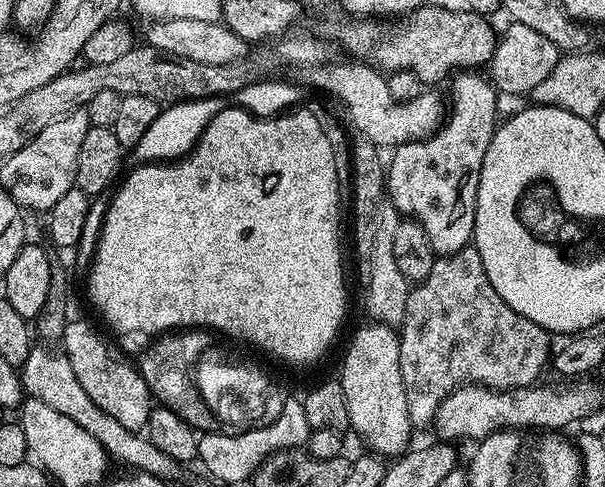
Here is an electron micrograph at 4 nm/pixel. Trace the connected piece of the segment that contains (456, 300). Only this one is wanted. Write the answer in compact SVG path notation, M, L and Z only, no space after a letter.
M474 247L437 256L434 267L430 267L430 275L409 288L406 315L403 325L399 326L398 336L406 405L410 407L410 419L416 427L431 426L441 403L462 385L517 389L537 384L541 380L540 372L544 364L549 364L554 349L548 330L526 319L526 315L518 315L518 311L514 311L514 307L494 291L494 283L490 283L490 275L486 275L486 267L482 267L482 255L478 255Z

